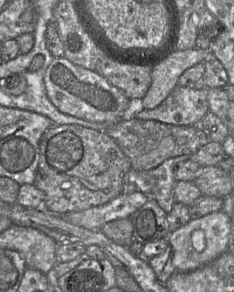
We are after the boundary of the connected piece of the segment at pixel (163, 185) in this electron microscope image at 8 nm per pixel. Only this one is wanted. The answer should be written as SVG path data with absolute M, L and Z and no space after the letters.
M178 156L170 158L158 167L147 172L147 181L151 186L151 196L158 205L168 214L174 204L174 170L178 163L185 161L193 156Z

